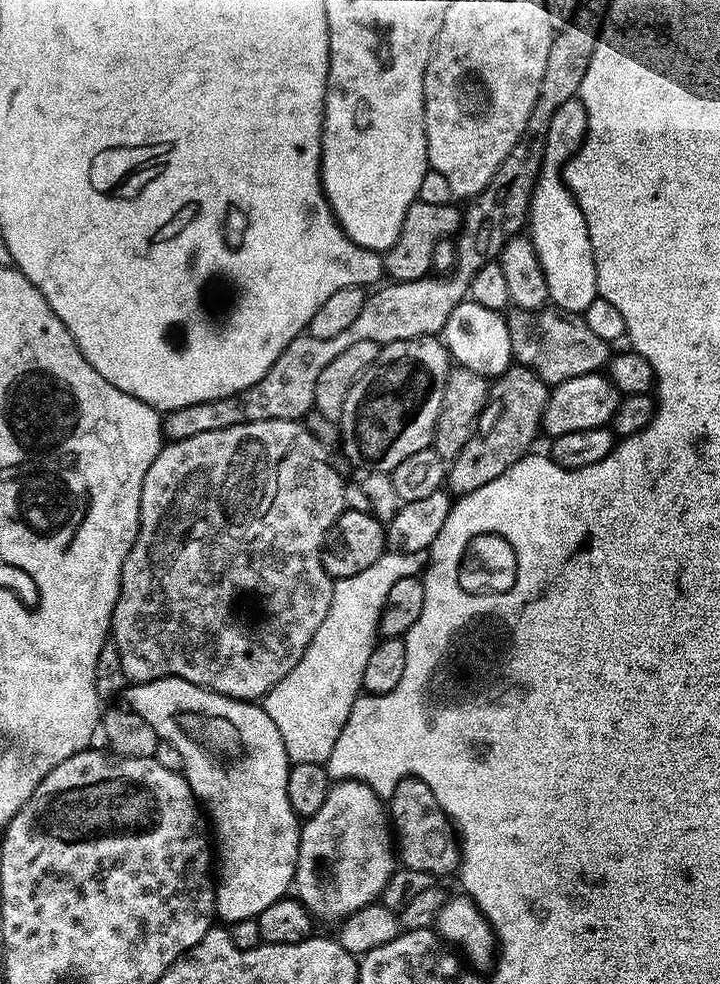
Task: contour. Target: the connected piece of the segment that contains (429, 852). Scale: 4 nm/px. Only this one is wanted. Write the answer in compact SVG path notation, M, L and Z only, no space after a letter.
M409 778L398 782L394 794L387 801L386 811L390 817L390 828L398 841L398 860L410 870L422 870L433 878L448 876L460 867L460 842L456 829L452 827L430 786L426 782Z

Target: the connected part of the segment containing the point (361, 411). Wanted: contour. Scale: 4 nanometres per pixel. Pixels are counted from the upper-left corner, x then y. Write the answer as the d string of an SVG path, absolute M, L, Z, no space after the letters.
M419 336L413 340L399 340L381 347L378 358L350 386L346 406L339 420L344 438L344 453L357 469L391 473L410 454L429 447L442 410L442 396L450 371L450 349L443 339L436 336Z

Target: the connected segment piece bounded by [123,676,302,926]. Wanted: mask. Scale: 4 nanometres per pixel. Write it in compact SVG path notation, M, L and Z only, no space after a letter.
M177 676L158 678L145 684L133 683L125 690L123 703L130 711L146 718L146 722L154 726L154 734L161 740L168 740L182 754L182 775L197 801L206 806L218 853L216 916L230 926L234 922L254 920L266 906L274 906L274 902L285 899L296 878L302 824L286 794L290 761L282 734L278 734L278 726L274 726L270 714L266 714L259 703L235 700Z

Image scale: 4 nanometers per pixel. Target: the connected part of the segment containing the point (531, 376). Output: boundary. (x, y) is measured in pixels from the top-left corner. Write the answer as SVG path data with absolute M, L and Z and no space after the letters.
M513 363L498 377L491 385L490 396L493 401L500 400L501 412L488 425L483 425L484 432L482 428L470 437L458 458L447 465L446 488L453 497L465 496L478 490L478 486L486 486L486 482L494 482L498 474L510 470L514 462L533 451L532 443L542 432L549 391L549 385L540 380L534 370L521 364Z

